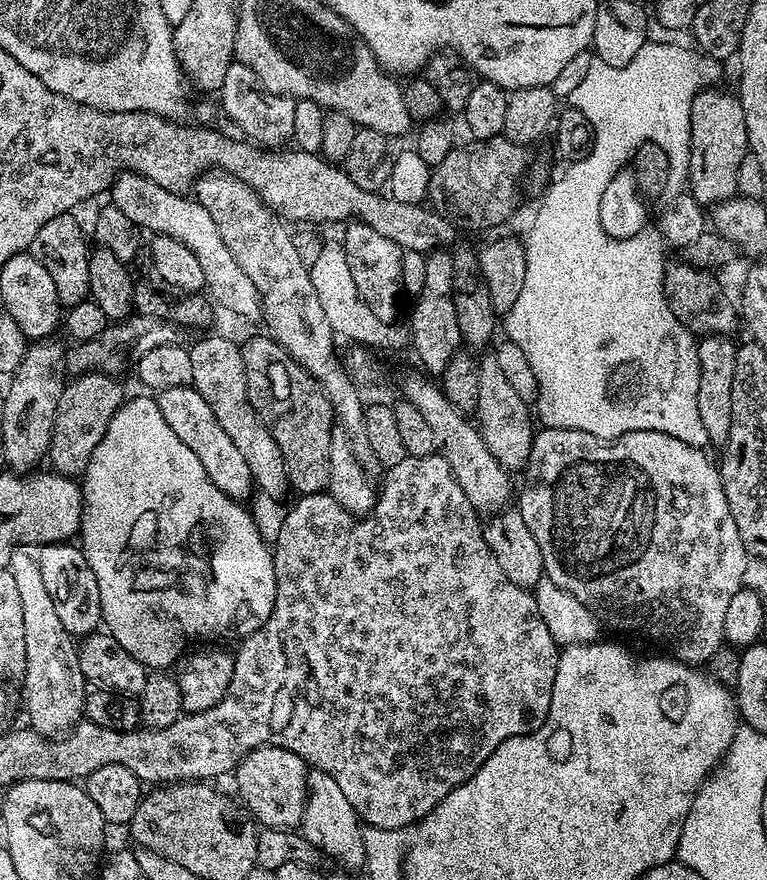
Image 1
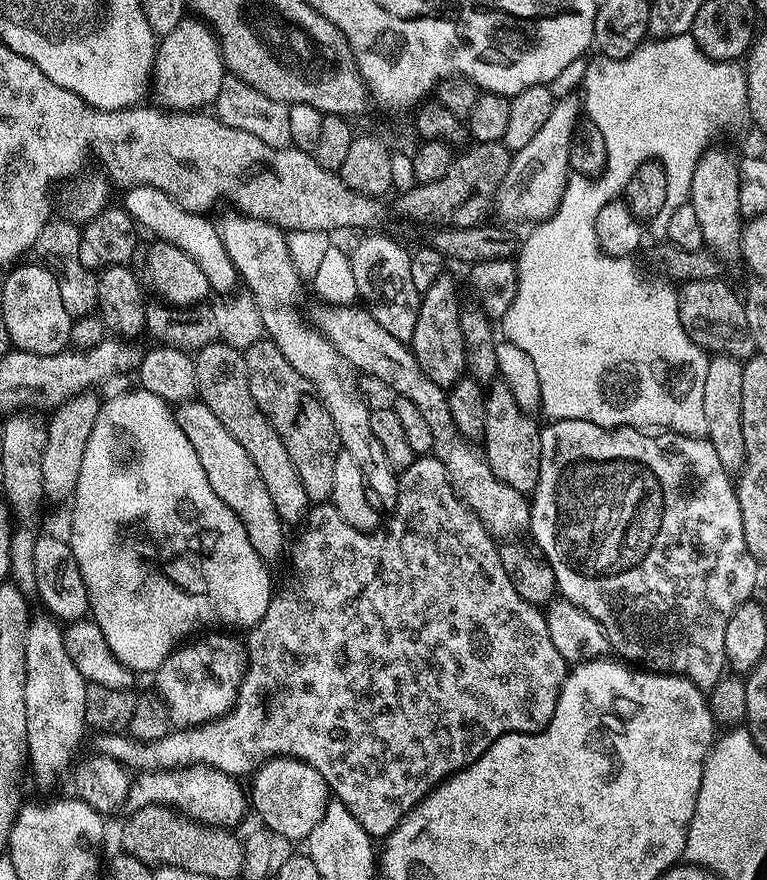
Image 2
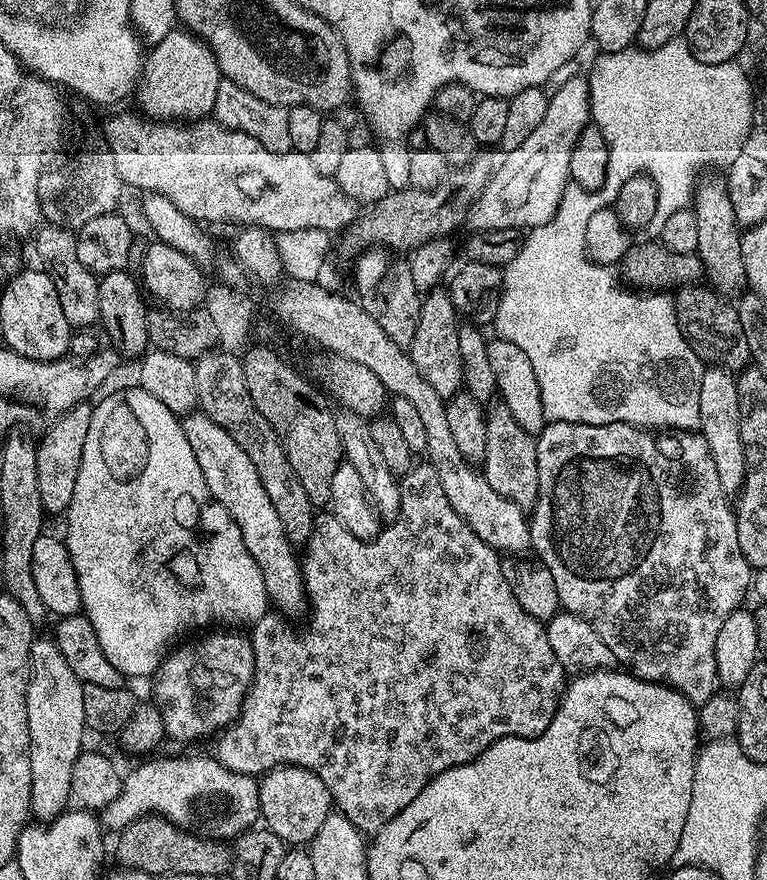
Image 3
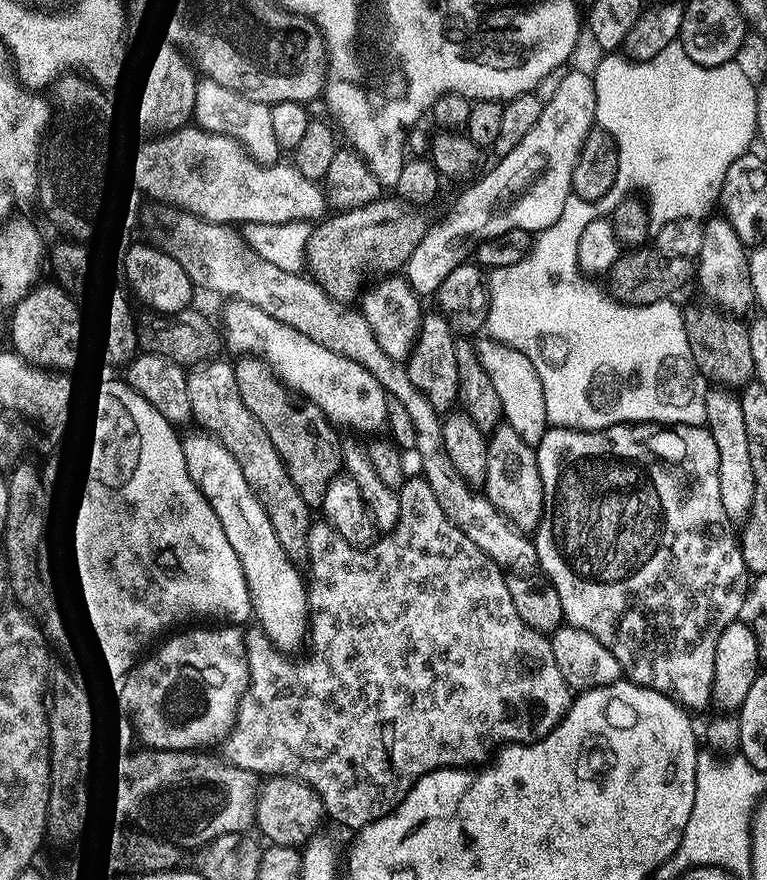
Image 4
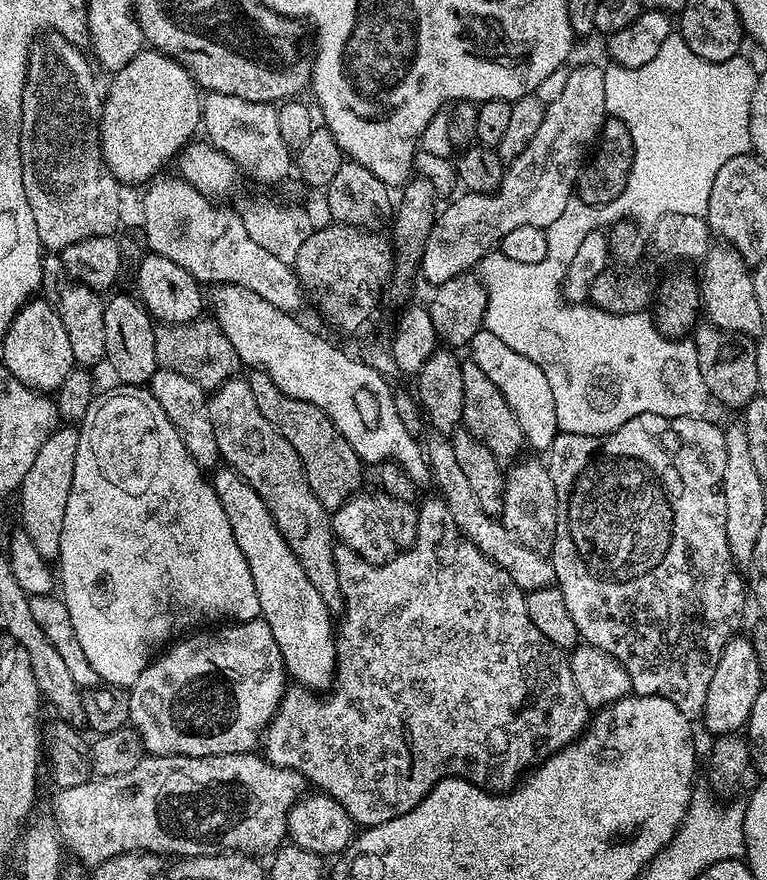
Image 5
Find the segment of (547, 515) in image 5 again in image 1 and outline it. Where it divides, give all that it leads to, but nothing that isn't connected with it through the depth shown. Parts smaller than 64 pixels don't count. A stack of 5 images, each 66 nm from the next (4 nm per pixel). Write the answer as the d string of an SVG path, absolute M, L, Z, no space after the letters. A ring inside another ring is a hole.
M495 363L480 364L476 369L476 385L478 386L478 398L476 399L475 423L480 430L480 437L486 442L490 454L505 470L523 469L530 458L534 427L534 416L529 405L506 382L506 378L500 373Z

